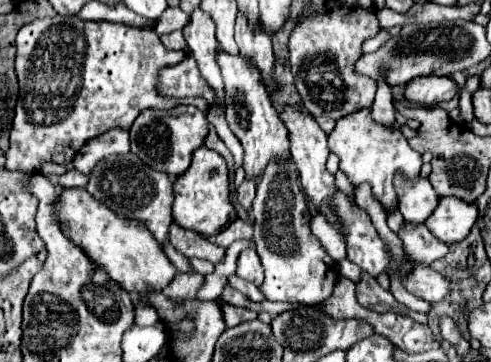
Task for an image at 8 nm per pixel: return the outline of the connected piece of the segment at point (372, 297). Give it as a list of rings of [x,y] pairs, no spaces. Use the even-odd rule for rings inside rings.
[[[362,271],[362,277],[360,277],[360,281],[356,283],[356,299],[358,299],[358,303],[360,303],[362,307],[366,307],[366,309],[370,307],[370,309],[374,309],[374,311],[378,311],[378,313],[384,313],[384,309],[390,309],[390,311],[394,311],[394,313],[398,313],[398,315],[412,317],[414,321],[418,321],[418,323],[422,323],[422,325],[428,321],[426,313],[418,313],[418,311],[408,309],[406,305],[400,305],[400,303],[392,297],[392,293],[386,291],[386,289],[382,289],[382,287],[378,285],[378,281],[376,281],[372,275],[368,275],[366,271]]]

